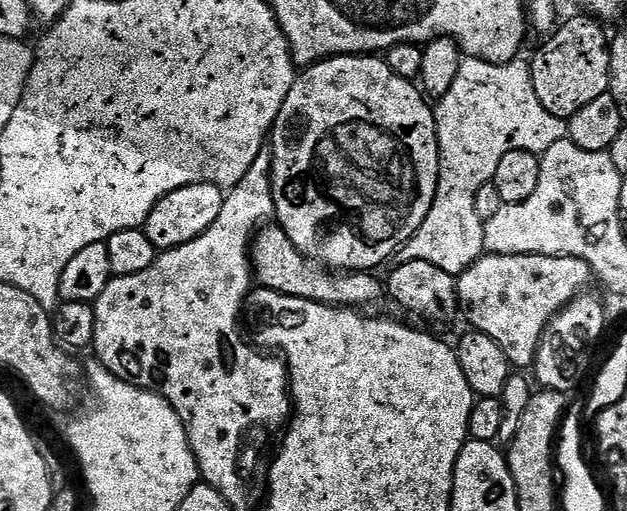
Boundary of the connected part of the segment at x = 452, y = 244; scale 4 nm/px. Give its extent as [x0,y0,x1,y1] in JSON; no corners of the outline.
[394,56,568,278]

